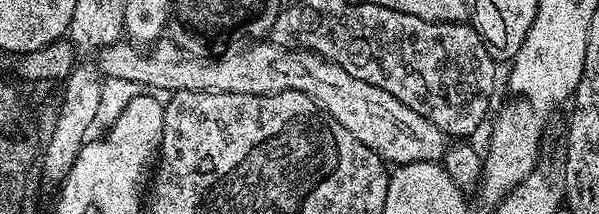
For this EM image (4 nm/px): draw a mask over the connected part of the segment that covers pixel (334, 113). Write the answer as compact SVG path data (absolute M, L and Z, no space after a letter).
M124 38L99 49L101 77L125 79L130 86L141 84L144 87L141 89L163 94L194 90L279 97L280 92L288 92L293 88L301 92L296 93L301 97L309 96L304 98L317 100L321 104L319 107L325 113L328 111L327 115L331 119L346 126L346 130L350 130L350 134L354 134L362 146L377 152L380 159L389 165L399 166L423 160L440 162L444 159L444 152L450 143L444 130L398 102L393 95L346 74L340 66L324 60L313 51L283 48L271 42L252 42L237 47L240 48L237 52L228 52L217 60L199 60L196 56L187 56L174 41L168 39L157 40L147 50L141 50Z

